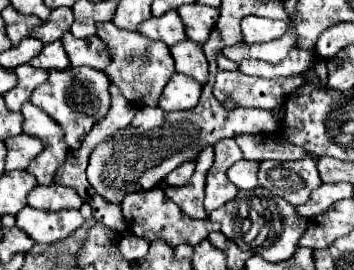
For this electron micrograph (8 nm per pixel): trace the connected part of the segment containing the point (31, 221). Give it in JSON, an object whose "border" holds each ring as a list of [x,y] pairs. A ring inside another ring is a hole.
{"border":[[[26,206],[22,208],[22,212],[18,212],[16,224],[38,244],[48,244],[70,236],[76,228],[84,224],[84,218],[80,210],[46,212]]]}

